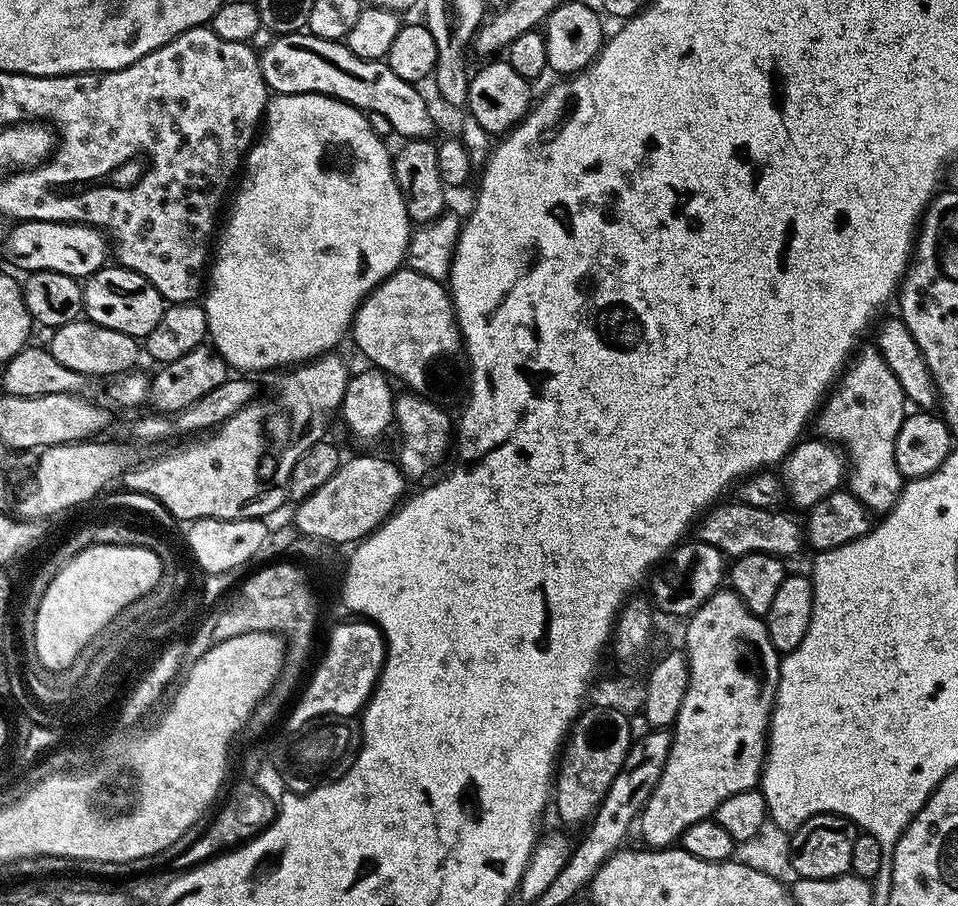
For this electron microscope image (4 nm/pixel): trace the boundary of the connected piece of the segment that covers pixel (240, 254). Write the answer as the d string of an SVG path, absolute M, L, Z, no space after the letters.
M279 94L273 95L269 99L268 106L266 109L266 127L263 129L262 135L253 143L252 147L248 149L248 155L246 157L246 167L242 172L242 179L239 181L238 187L235 189L234 195L231 197L232 200L232 209L228 212L228 221L223 221L222 231L218 236L218 243L214 248L214 259L210 264L210 275L206 280L206 295L203 297L202 303L204 305L204 313L208 319L208 335L210 337L211 347L216 349L217 354L222 357L226 363L228 363L229 369L238 371L240 374L256 374L252 372L264 372L267 368L272 368L271 370L280 370L285 366L295 366L297 364L302 364L306 360L314 360L317 356L323 356L329 350L335 349L332 348L340 339L345 339L346 333L351 329L352 320L356 317L356 309L360 307L360 304L365 300L372 291L379 286L379 284L384 281L387 276L393 276L395 272L405 263L407 254L408 254L408 238L412 235L414 228L410 223L408 218L408 211L406 210L406 202L402 198L400 193L400 187L398 182L394 178L394 170L392 169L392 157L393 153L388 152L386 145L385 137L374 134L374 130L370 126L367 115L361 112L359 108L350 106L346 102L341 100L335 100L333 96L323 96L322 94L290 94L289 96L281 96Z

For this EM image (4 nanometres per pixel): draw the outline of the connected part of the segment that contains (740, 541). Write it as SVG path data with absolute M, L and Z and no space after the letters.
M739 502L717 503L708 510L697 525L696 538L714 546L727 557L735 558L746 553L770 553L781 558L789 558L802 547L804 532L801 523L773 508L754 507Z

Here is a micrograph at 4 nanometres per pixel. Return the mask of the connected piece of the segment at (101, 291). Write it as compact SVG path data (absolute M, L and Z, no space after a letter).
M104 266L83 281L83 315L98 326L106 326L106 330L122 330L122 334L130 334L143 338L158 326L158 318L162 318L166 301L158 294L158 290L142 274L129 268Z

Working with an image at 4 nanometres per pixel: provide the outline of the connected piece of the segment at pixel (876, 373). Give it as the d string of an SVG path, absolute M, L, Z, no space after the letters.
M874 346L862 348L851 357L850 363L840 373L826 399L821 403L814 417L815 435L842 449L846 457L847 490L852 492L870 513L887 514L896 505L900 491L906 483L906 478L898 470L898 462L894 462L894 442L898 438L898 430L906 415L906 397L902 386L898 386L898 378L894 378L880 351Z

